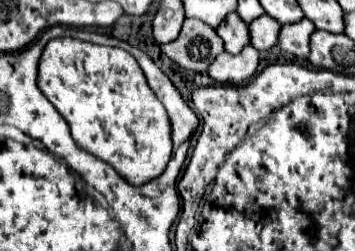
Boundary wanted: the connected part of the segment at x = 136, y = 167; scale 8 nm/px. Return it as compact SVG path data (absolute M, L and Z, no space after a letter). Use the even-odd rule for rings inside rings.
M70 37L52 39L40 57L38 87L70 125L76 145L112 165L128 183L144 185L168 165L172 153L168 113L128 51Z

